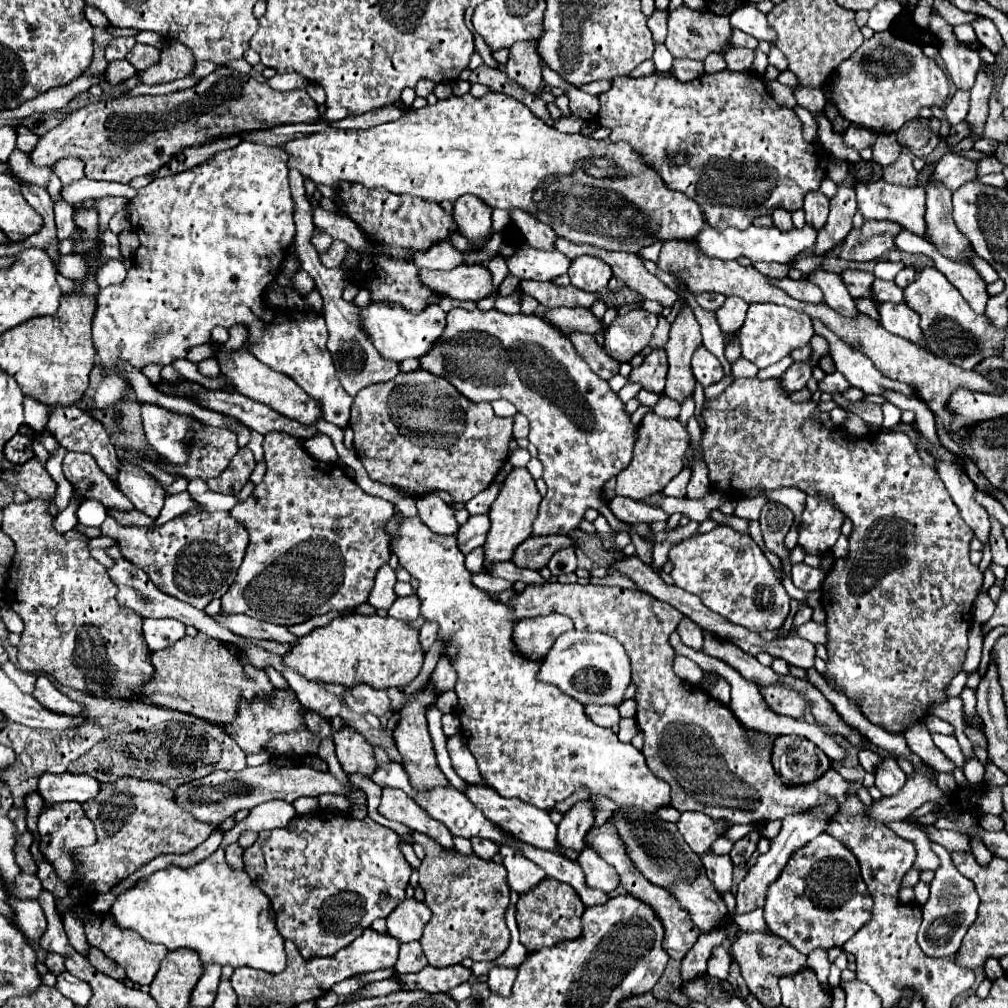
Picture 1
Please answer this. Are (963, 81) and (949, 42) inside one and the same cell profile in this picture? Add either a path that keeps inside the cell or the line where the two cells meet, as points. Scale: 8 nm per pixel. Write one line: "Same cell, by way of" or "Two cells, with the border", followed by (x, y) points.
Same cell, by way of (956, 62)

